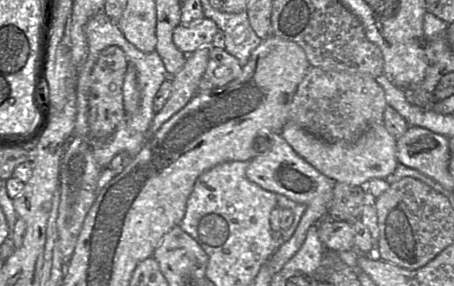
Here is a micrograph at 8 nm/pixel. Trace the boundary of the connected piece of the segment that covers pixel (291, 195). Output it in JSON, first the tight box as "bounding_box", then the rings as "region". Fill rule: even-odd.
{"bounding_box":[246,132,335,205],"region":[[[275,132],[270,134],[268,138],[259,139],[256,147],[260,153],[249,161],[246,176],[264,190],[284,195],[292,201],[305,205],[308,205],[312,199],[319,195],[333,194],[335,181],[300,157],[282,138],[281,133]]]}

